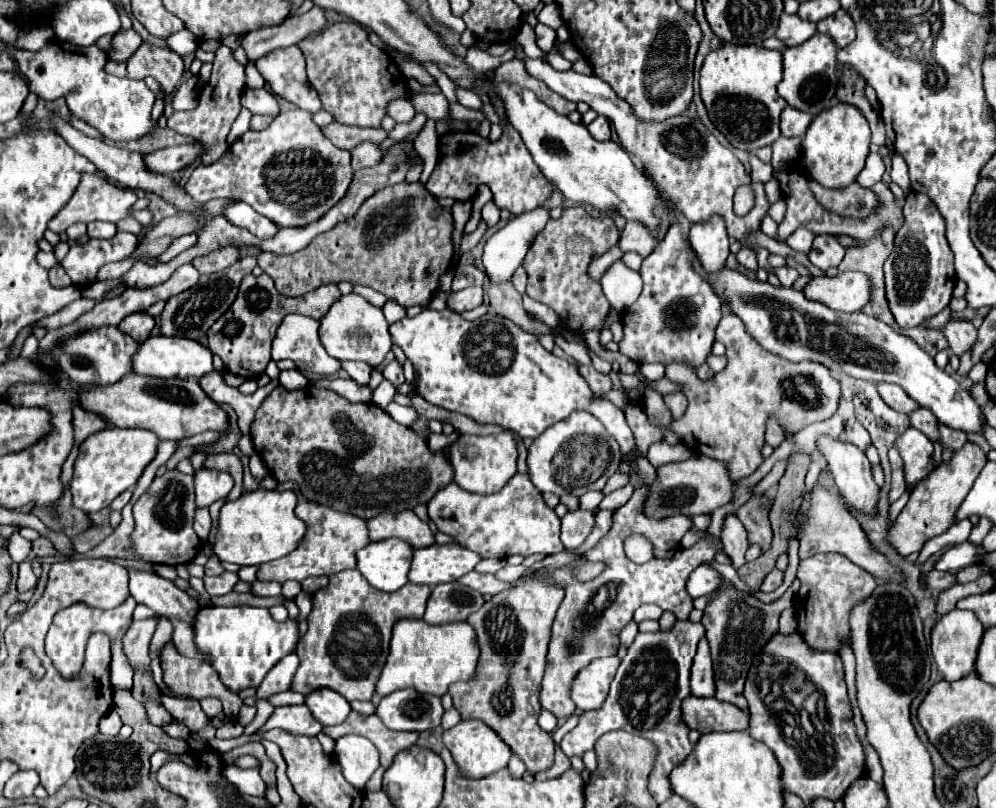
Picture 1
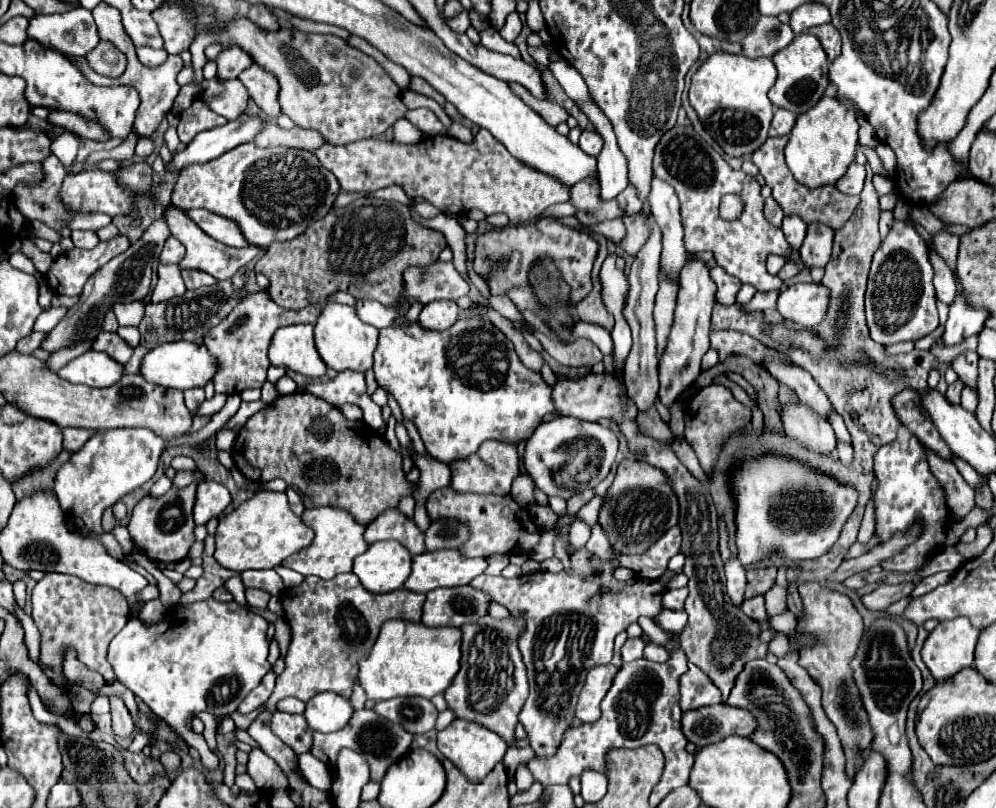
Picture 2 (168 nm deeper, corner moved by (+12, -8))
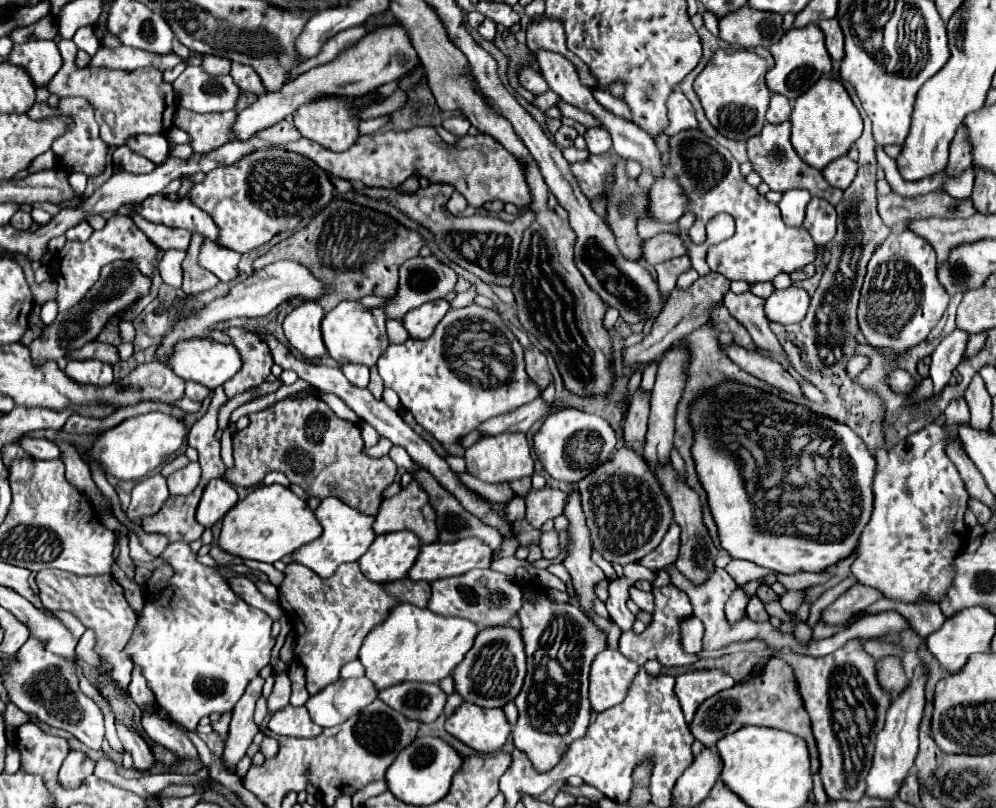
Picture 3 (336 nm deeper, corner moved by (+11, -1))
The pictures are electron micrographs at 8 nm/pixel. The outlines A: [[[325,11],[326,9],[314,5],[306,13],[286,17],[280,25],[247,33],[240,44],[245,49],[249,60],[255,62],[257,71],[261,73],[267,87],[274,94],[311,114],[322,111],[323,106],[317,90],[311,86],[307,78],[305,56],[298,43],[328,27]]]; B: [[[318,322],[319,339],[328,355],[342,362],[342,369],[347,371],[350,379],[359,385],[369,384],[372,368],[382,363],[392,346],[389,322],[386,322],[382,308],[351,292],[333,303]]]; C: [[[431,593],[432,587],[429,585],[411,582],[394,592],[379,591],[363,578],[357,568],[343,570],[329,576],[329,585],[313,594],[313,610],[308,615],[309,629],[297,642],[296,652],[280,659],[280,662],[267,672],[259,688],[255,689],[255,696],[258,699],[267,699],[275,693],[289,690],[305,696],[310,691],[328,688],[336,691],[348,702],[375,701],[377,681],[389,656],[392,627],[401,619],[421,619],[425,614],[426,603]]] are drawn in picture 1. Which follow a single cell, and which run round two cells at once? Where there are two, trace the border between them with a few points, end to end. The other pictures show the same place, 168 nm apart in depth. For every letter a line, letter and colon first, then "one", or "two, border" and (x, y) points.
A: two, border (297, 44), (275, 48), (263, 54), (255, 62)
B: two, border (341, 361), (347, 359), (363, 360), (371, 368)
C: two, border (296, 651), (299, 664), (293, 677), (292, 689)

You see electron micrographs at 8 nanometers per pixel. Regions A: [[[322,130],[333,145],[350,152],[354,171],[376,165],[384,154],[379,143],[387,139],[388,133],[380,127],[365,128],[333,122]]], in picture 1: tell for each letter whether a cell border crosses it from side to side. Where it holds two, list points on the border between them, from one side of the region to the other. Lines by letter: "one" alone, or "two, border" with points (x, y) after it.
A: two, border (378, 145), (370, 141), (360, 142), (350, 152)

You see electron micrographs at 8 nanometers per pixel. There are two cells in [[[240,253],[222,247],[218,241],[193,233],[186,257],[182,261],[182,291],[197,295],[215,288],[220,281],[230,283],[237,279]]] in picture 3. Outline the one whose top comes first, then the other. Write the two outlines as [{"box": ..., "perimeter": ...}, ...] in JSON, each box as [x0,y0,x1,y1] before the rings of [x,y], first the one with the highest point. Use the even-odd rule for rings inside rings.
[{"box":[181,233,221,295],"perimeter":[[[193,233],[186,251],[186,257],[182,261],[183,281],[181,289],[186,292],[186,295],[197,295],[202,291],[210,290],[221,281],[198,262],[199,248],[202,242],[203,235]]]},{"box":[198,237,240,283],"perimeter":[[[203,237],[199,248],[198,262],[218,277],[222,283],[230,283],[237,279],[240,253],[222,247],[218,241]]]}]

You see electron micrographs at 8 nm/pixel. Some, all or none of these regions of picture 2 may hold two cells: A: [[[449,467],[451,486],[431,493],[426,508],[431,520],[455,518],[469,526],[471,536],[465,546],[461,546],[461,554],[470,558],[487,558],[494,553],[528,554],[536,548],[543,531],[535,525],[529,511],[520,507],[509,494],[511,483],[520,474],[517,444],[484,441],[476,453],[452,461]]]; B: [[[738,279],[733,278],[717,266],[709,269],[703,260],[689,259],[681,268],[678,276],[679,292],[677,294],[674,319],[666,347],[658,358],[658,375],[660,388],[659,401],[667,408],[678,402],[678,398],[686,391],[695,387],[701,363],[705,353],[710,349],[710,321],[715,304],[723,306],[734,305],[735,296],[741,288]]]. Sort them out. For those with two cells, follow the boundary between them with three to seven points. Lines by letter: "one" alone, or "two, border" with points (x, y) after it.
A: two, border (449, 486), (460, 492), (508, 494)
B: two, border (710, 269), (708, 271), (709, 276), (716, 286), (715, 303)

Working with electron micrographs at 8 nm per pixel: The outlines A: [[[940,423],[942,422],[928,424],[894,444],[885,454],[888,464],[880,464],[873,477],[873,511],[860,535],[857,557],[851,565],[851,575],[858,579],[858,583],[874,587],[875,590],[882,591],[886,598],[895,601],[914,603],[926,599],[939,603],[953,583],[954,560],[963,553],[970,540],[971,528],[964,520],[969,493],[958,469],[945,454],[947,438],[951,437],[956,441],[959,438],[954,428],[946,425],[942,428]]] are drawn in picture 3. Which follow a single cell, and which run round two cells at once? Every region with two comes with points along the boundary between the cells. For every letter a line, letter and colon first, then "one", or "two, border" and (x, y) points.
A: one

